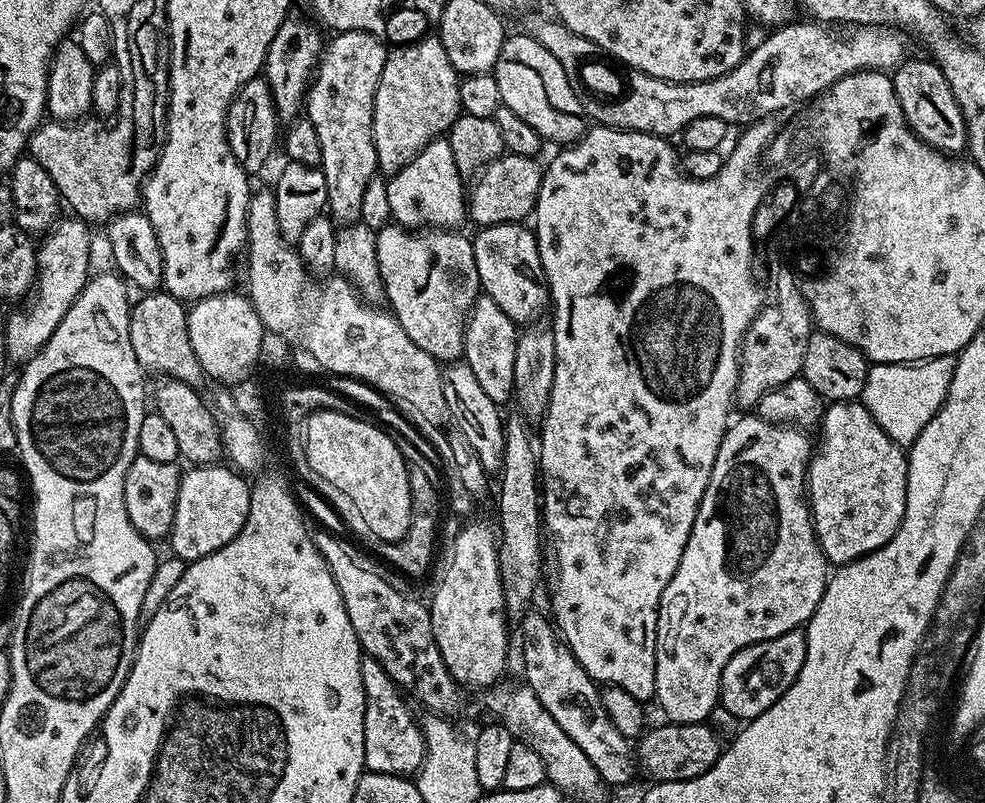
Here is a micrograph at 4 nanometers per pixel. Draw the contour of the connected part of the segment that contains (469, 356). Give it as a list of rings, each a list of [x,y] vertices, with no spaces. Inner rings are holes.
[[[483,294],[476,297],[472,311],[468,313],[468,322],[464,326],[463,363],[474,370],[474,378],[478,378],[483,392],[498,406],[504,406],[507,400],[513,399],[514,386],[514,350],[518,325],[511,320],[494,303],[489,296]]]

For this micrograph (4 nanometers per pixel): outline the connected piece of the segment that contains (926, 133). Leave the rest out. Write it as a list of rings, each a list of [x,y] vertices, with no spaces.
[[[928,58],[905,59],[904,63],[891,73],[890,87],[898,94],[902,114],[918,139],[926,141],[931,148],[937,148],[945,154],[960,154],[965,151],[968,142],[966,122],[954,98],[954,90],[950,90],[950,82],[946,82],[946,74],[942,74],[936,63]]]

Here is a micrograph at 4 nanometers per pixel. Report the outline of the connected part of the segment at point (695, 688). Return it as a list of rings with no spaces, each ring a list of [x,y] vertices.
[[[759,414],[733,419],[724,431],[706,494],[702,494],[686,550],[682,550],[682,562],[678,562],[678,570],[674,570],[674,578],[670,578],[660,599],[654,700],[660,703],[665,721],[705,723],[717,711],[726,662],[746,646],[803,629],[818,602],[822,602],[830,565],[816,541],[812,509],[806,495],[808,461],[814,451],[808,436],[807,431],[787,424],[772,424]]]

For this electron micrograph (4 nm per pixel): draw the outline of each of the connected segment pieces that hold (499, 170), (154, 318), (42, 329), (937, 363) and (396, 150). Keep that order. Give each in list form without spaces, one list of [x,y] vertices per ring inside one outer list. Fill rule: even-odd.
[[[505,154],[494,163],[488,164],[475,177],[476,185],[471,185],[470,195],[466,200],[466,212],[476,223],[476,226],[487,226],[489,224],[519,224],[527,221],[533,215],[536,207],[536,199],[538,198],[538,190],[540,189],[540,177],[542,175],[541,165],[536,165],[537,161],[530,156],[513,156]]]
[[[145,292],[141,300],[130,308],[130,346],[134,346],[134,358],[138,358],[145,373],[157,372],[157,377],[186,382],[193,386],[202,380],[200,363],[190,346],[188,308],[185,301],[174,298],[168,292]]]
[[[79,218],[71,219],[61,219],[39,241],[36,283],[27,299],[13,307],[16,309],[9,314],[8,329],[4,332],[4,344],[8,347],[8,356],[12,360],[26,362],[39,352],[90,279],[90,242],[93,233],[85,221]]]
[[[936,356],[915,364],[872,364],[859,399],[895,444],[911,446],[918,434],[922,434],[926,422],[944,405],[955,369],[955,359],[950,356]]]
[[[429,34],[423,40],[416,40],[412,44],[402,44],[393,47],[386,58],[386,66],[382,66],[381,80],[378,82],[377,94],[374,98],[373,106],[373,138],[374,150],[376,151],[376,167],[381,173],[391,174],[402,170],[402,166],[406,166],[406,162],[413,160],[419,152],[430,141],[443,137],[448,129],[452,127],[452,123],[461,116],[462,109],[460,107],[460,82],[461,77],[458,75],[456,68],[450,62],[450,58],[446,58],[446,50],[442,46],[442,42],[435,35]]]

